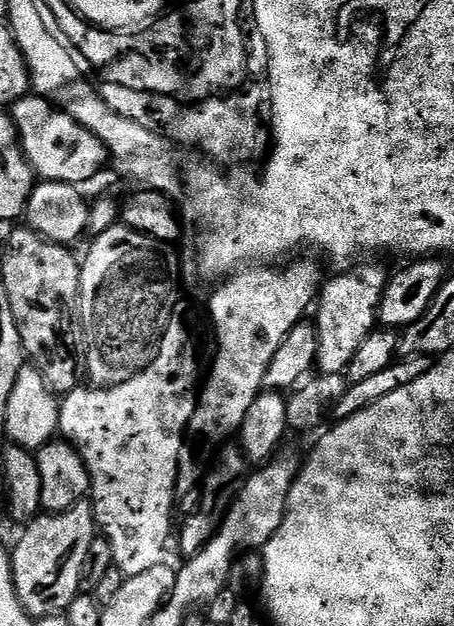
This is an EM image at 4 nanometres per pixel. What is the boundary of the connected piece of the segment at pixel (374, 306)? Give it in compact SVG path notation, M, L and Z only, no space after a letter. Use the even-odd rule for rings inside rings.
M361 263L358 269L353 269L350 273L345 273L342 277L337 277L334 281L326 280L324 282L323 288L319 293L319 300L315 305L315 313L317 309L317 318L315 318L315 324L317 326L317 334L319 335L319 351L317 352L317 364L316 368L320 370L321 373L345 373L349 368L351 359L355 359L355 355L359 351L359 347L363 347L365 340L373 334L374 329L378 328L379 325L379 314L381 312L381 296L385 291L385 286L387 284L387 272L381 265L365 265L369 263Z

